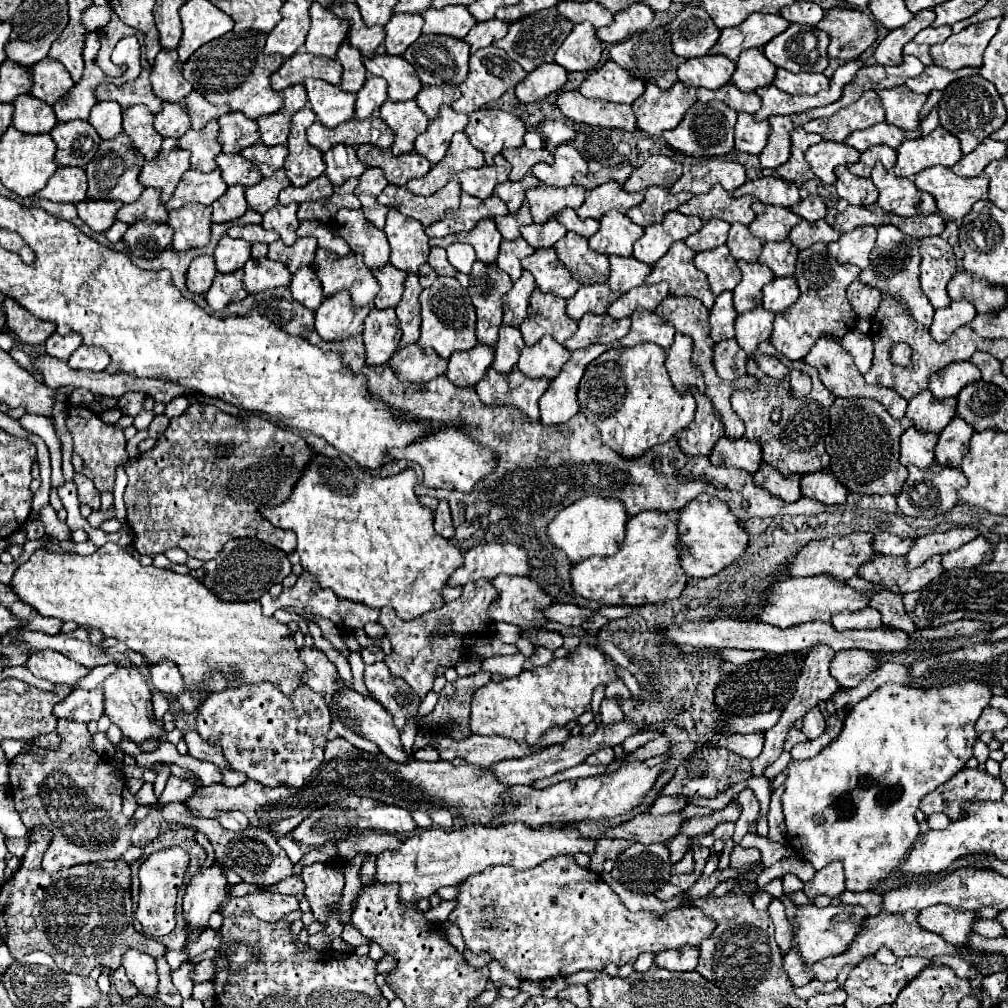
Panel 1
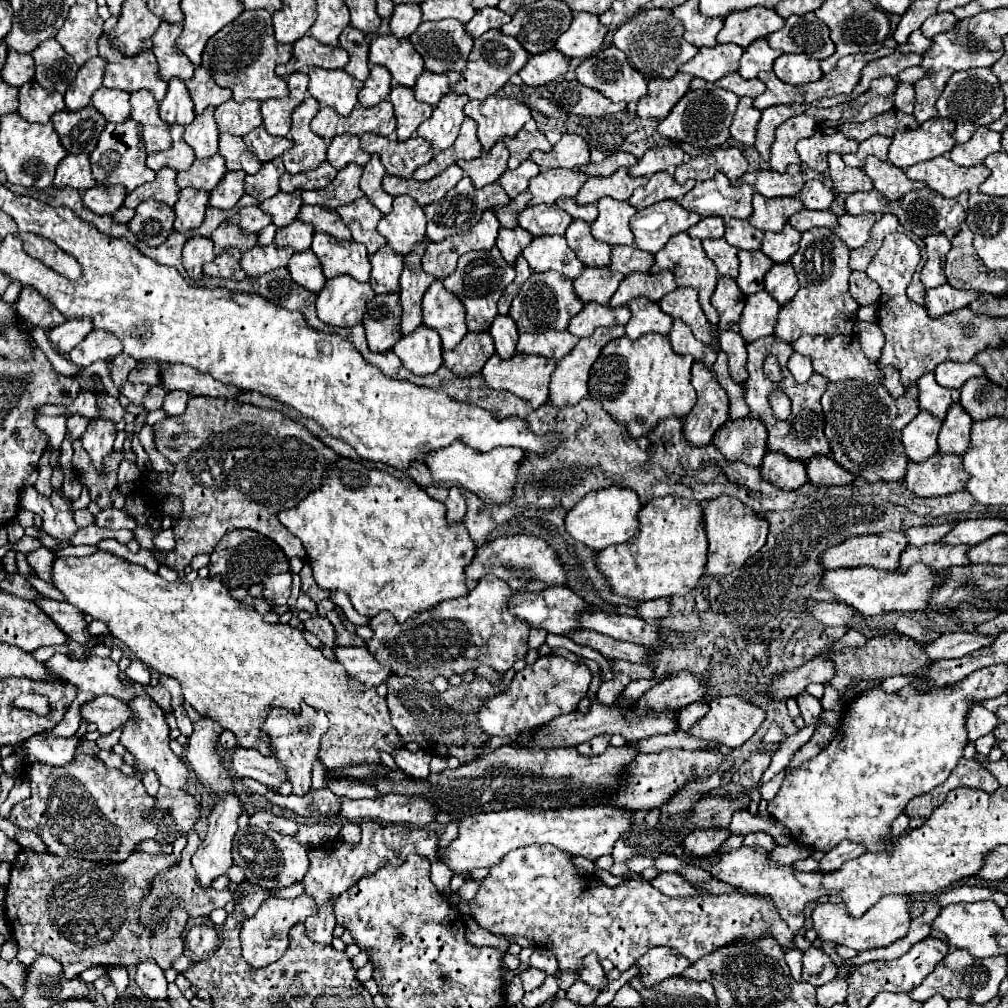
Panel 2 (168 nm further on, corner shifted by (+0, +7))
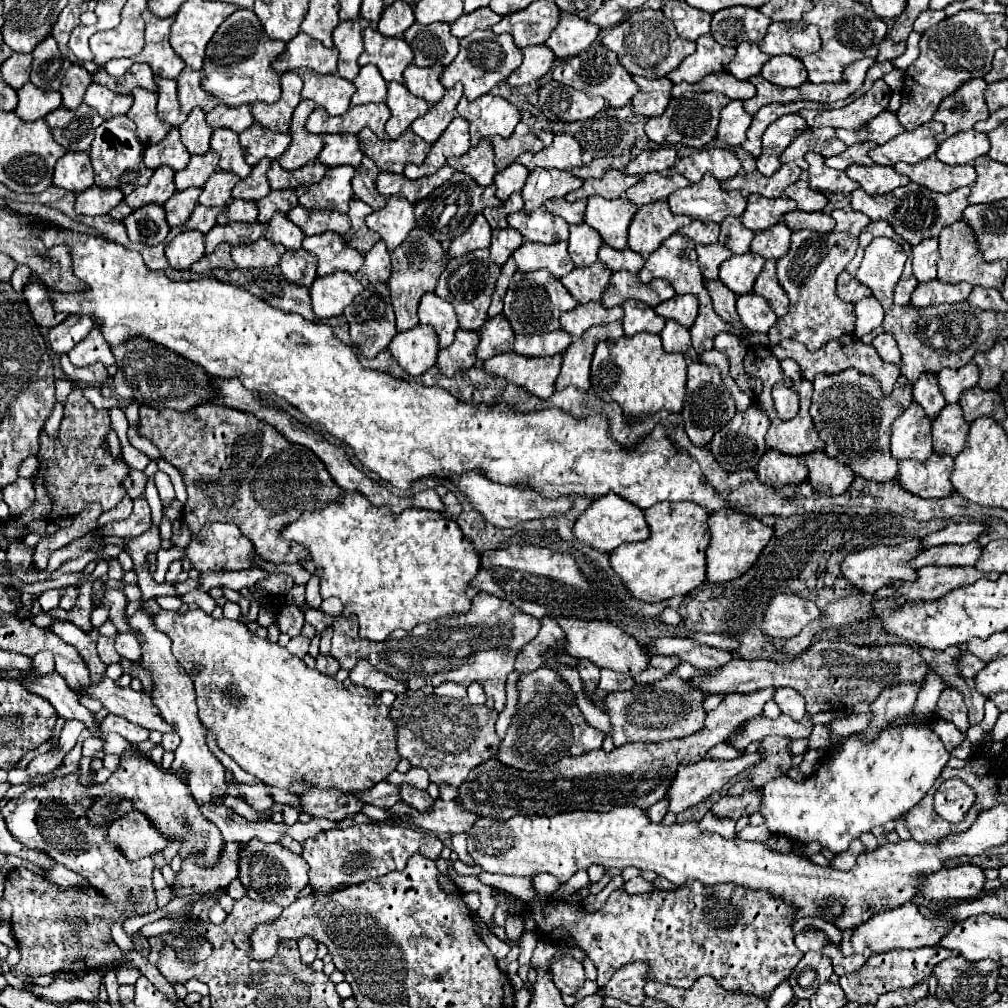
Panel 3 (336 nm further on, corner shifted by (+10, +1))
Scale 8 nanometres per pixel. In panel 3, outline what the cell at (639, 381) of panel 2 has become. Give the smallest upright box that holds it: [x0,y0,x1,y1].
[590,333,686,421]

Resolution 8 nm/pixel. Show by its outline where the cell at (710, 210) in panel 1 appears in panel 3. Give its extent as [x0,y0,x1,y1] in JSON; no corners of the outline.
[668,173,746,223]

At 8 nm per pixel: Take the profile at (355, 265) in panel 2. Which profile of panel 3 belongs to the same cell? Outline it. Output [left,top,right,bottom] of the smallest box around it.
[302,233,364,277]

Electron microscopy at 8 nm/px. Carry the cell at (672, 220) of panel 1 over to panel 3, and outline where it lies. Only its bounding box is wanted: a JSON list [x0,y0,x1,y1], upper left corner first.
[628,201,690,257]

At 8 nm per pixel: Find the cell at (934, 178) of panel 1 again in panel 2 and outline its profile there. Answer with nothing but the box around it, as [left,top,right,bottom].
[906,157,990,197]

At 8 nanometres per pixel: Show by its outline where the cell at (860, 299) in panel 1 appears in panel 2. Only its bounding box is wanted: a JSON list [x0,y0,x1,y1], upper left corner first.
[850,271,880,305]

